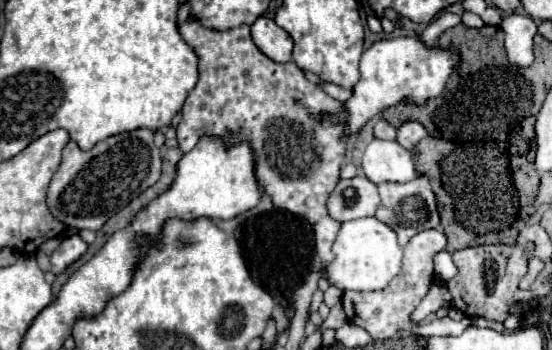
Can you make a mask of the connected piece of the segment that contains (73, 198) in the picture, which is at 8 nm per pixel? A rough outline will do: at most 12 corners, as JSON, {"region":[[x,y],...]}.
{"region":[[154,131],[70,141],[48,187],[60,223],[98,231],[152,187]]}

